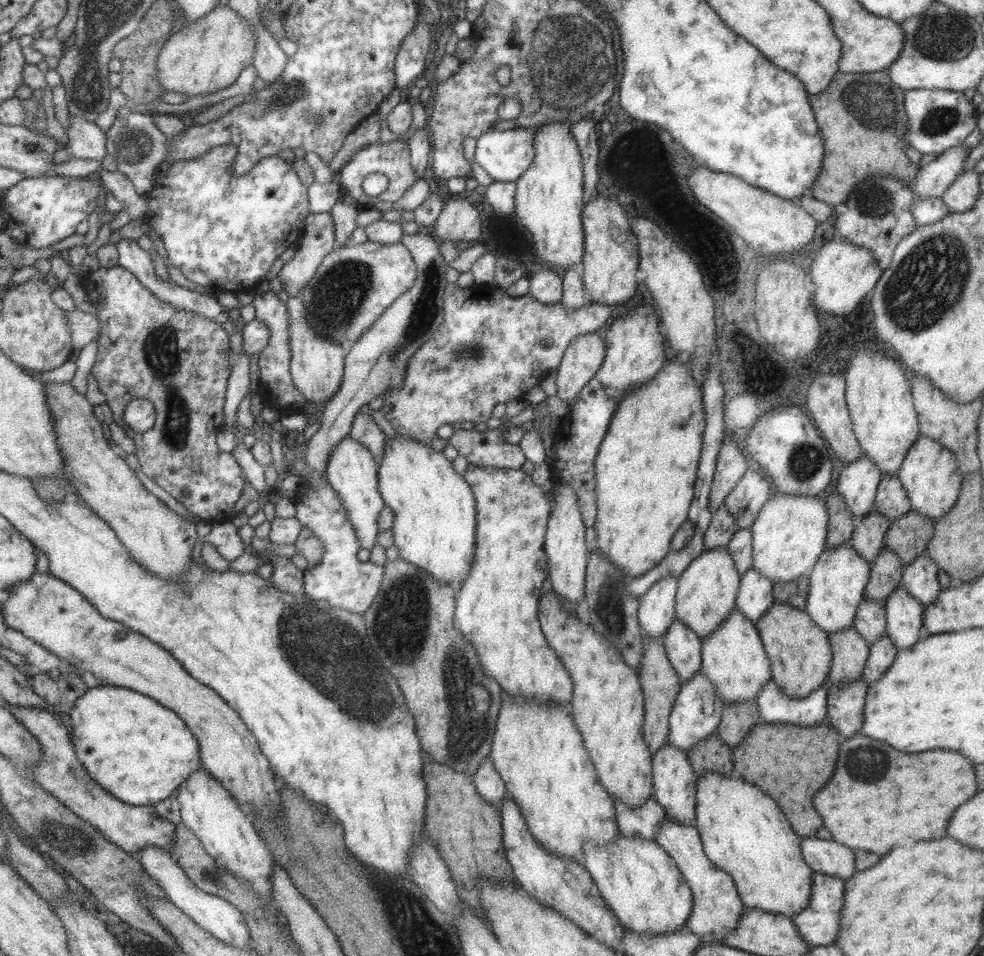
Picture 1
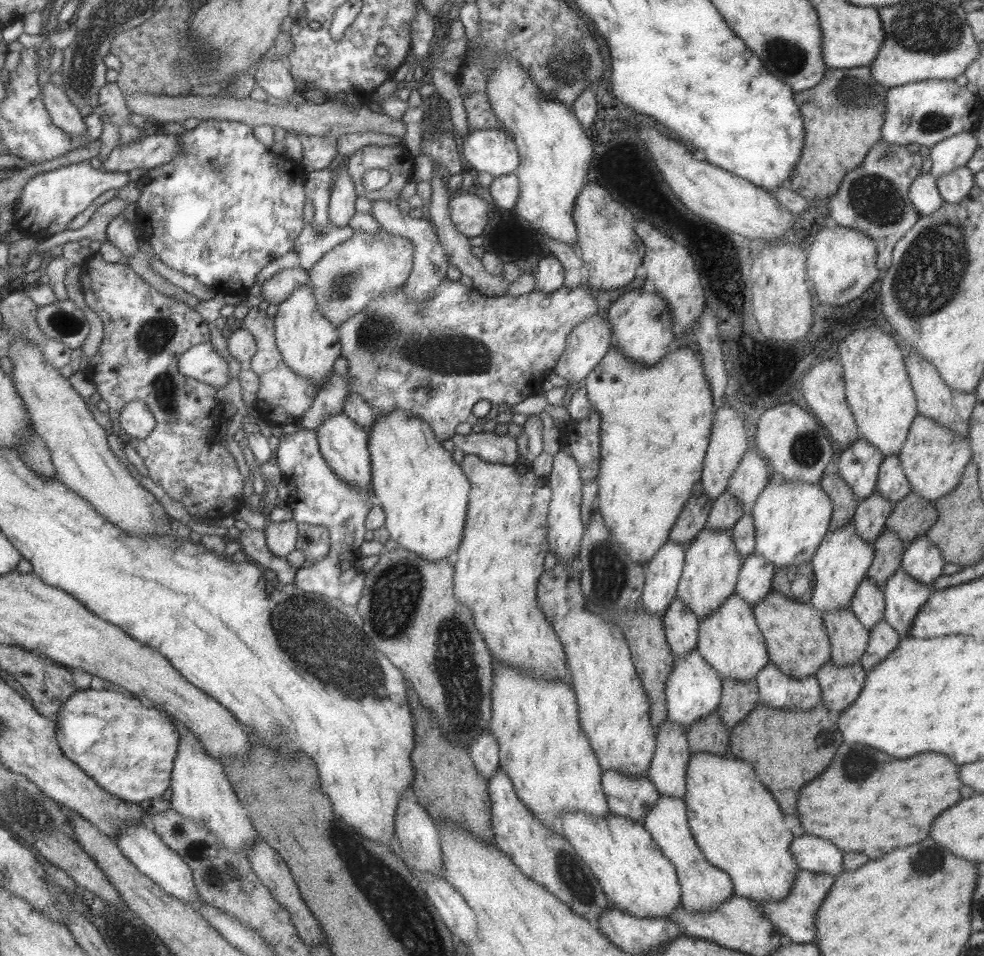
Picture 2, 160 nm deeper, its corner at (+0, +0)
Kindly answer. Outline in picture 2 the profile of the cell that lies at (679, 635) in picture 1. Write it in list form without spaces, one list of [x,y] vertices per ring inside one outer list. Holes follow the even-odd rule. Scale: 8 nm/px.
[[[673,597],[661,620],[666,643],[675,658],[684,657],[685,653],[696,648],[700,620],[686,608],[679,597]]]

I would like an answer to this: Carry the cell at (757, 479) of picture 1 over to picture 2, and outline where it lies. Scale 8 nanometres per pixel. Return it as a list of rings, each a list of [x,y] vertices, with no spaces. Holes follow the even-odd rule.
[[[749,448],[728,478],[726,491],[742,504],[744,512],[751,512],[753,502],[767,485],[765,464],[763,458]]]

